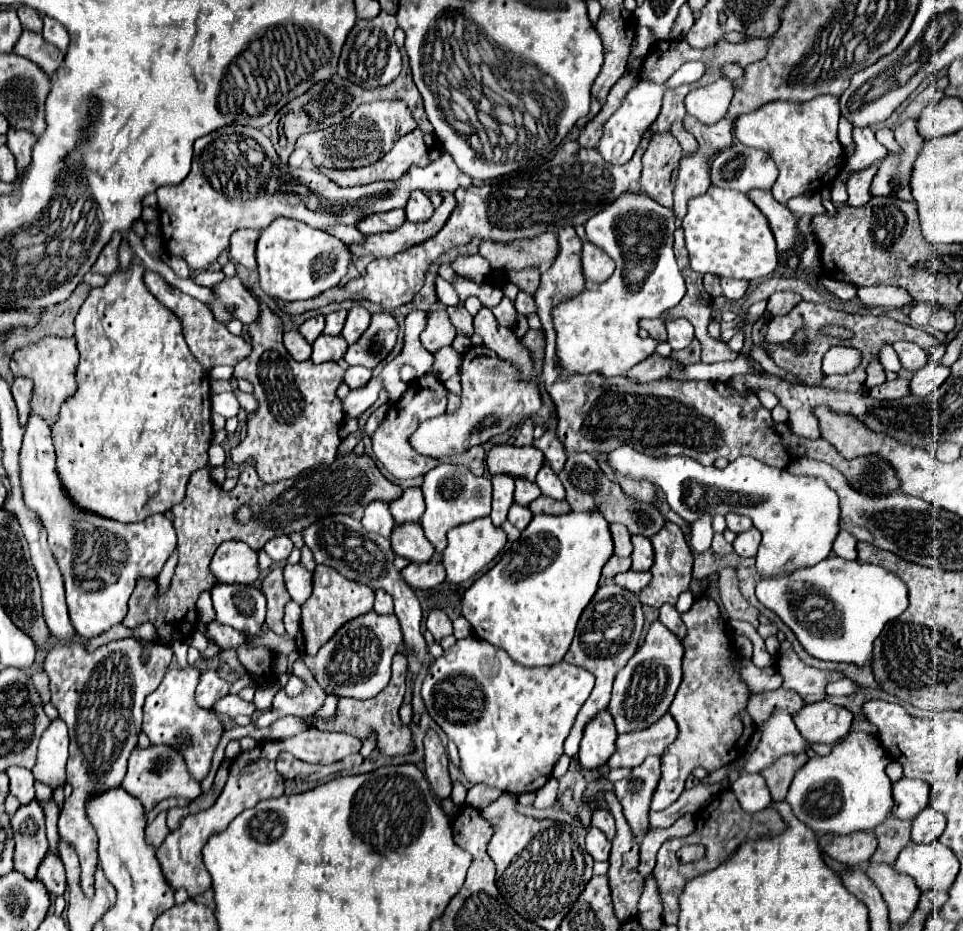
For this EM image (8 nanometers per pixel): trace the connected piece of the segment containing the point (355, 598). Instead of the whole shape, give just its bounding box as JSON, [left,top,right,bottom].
[302,567,374,655]

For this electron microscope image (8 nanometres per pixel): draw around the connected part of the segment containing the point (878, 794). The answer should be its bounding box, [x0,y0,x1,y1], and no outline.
[786,731,892,833]

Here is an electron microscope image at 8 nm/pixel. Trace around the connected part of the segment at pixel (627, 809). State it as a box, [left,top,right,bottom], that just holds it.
[614,757,660,835]

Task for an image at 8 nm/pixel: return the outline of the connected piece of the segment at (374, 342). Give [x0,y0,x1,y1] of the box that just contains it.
[344,309,398,369]

